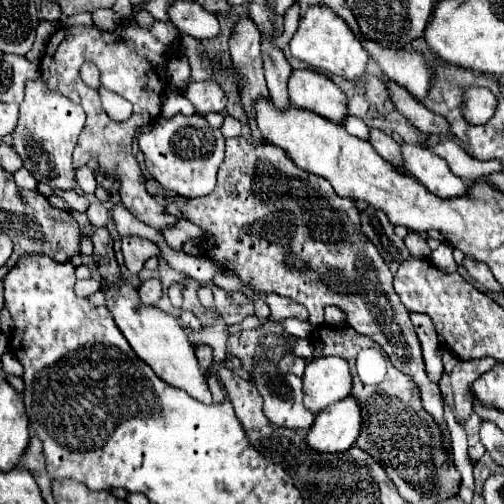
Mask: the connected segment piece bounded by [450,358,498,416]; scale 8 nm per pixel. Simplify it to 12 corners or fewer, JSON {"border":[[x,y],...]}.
{"border":[[496,360],[458,362],[450,372],[456,414],[472,414],[472,384]]}

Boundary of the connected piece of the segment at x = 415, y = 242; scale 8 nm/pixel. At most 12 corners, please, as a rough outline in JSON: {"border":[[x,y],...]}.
{"border":[[408,232],[404,238],[410,254],[430,258],[430,246],[424,234]]}

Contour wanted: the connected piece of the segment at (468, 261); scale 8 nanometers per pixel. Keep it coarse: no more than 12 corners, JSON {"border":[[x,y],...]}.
{"border":[[466,256],[462,266],[468,270],[478,284],[486,290],[496,290],[494,280],[490,268],[484,262]]}

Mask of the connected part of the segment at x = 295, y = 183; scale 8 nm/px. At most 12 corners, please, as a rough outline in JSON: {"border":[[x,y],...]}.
{"border":[[226,140],[174,202],[244,284],[340,308],[420,386],[410,314],[360,210],[282,148]]}

